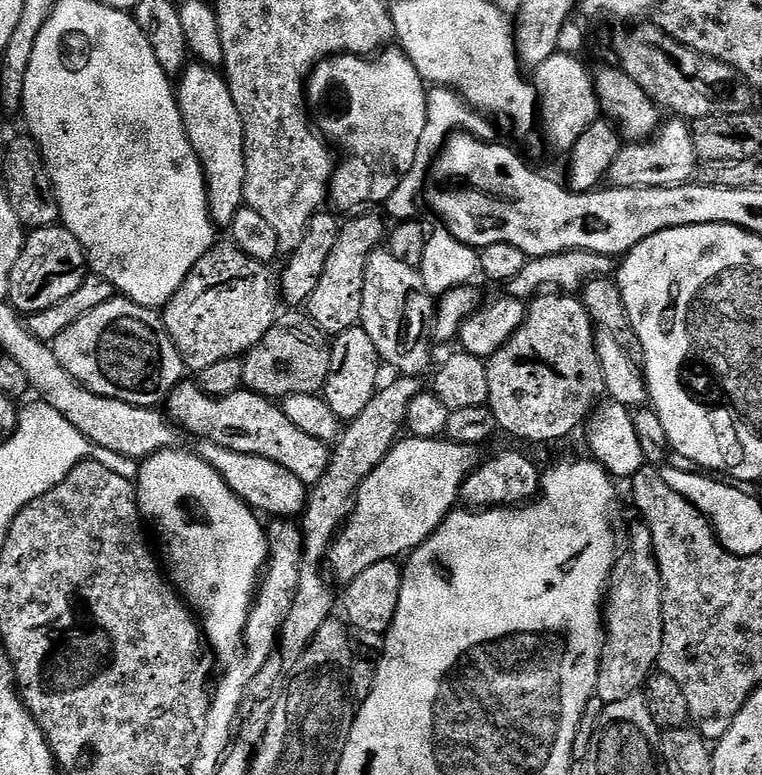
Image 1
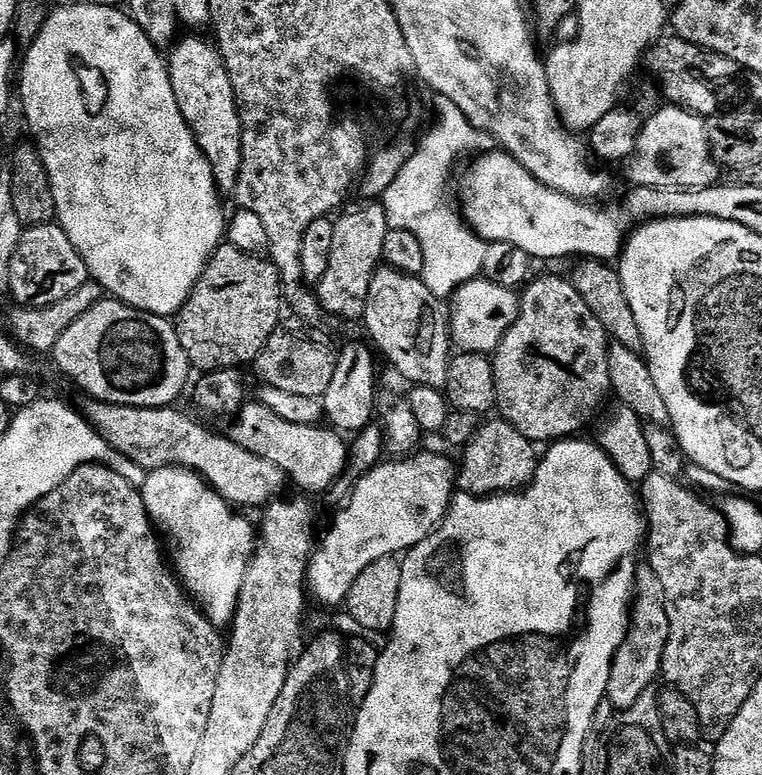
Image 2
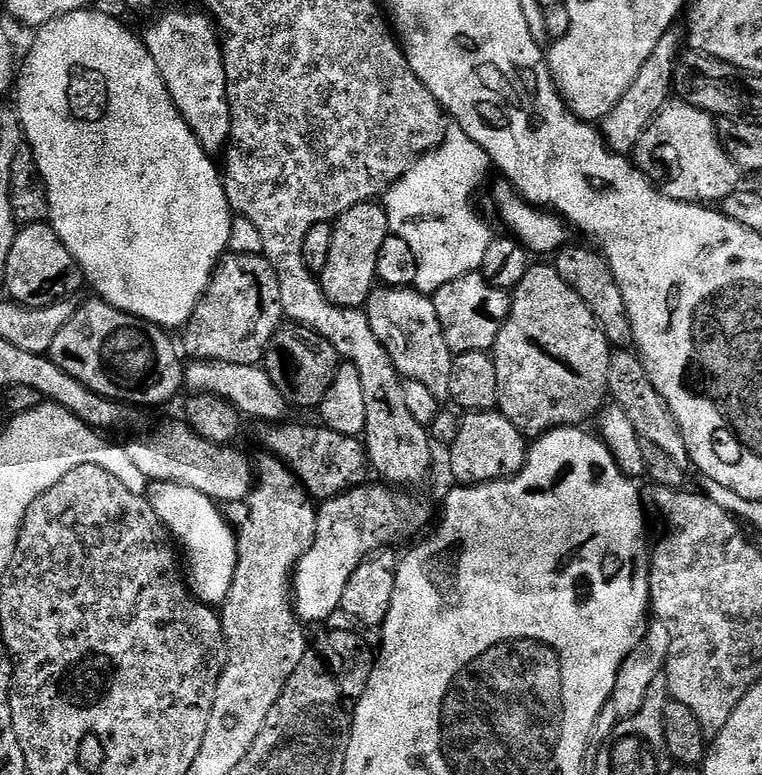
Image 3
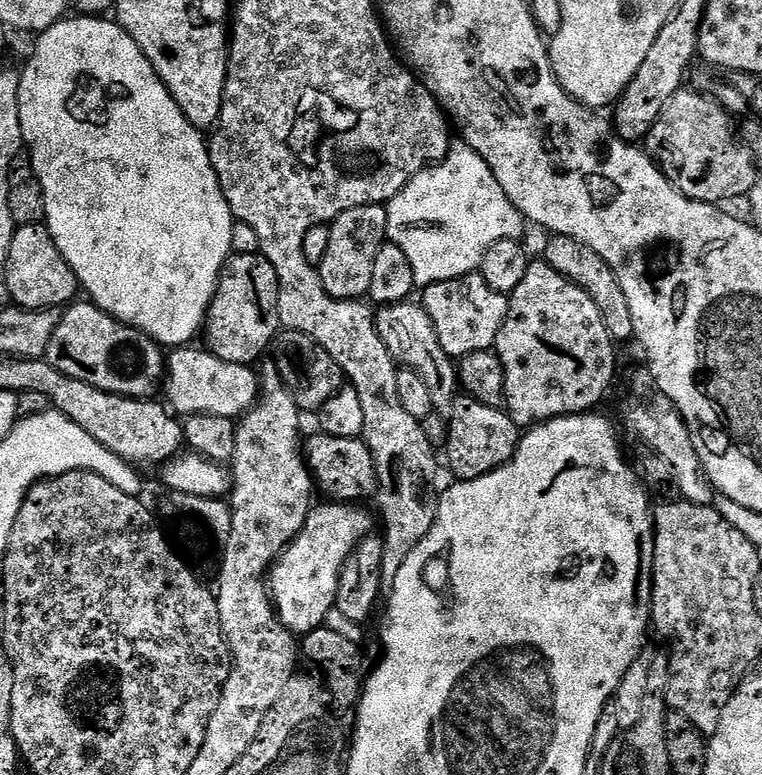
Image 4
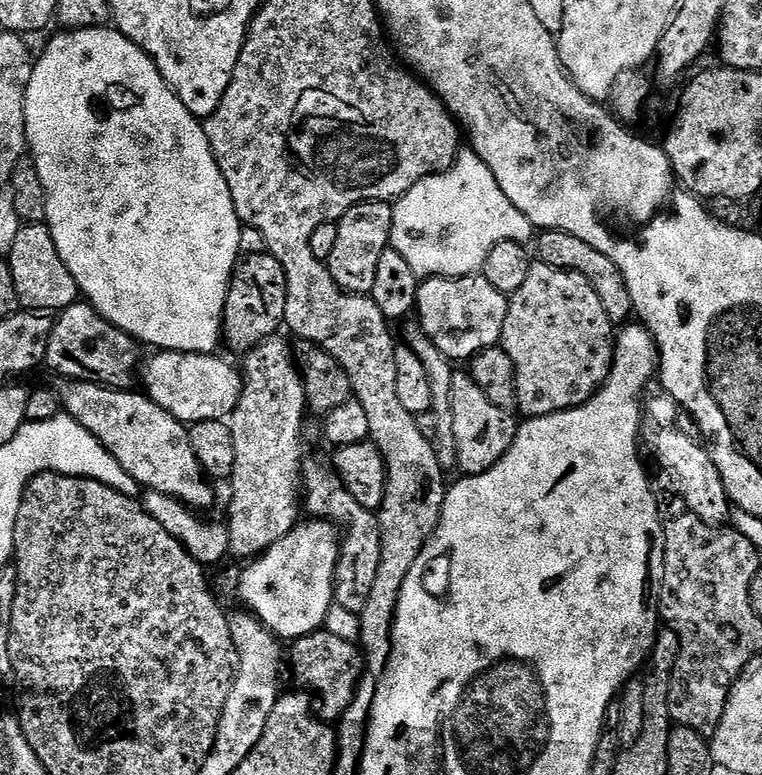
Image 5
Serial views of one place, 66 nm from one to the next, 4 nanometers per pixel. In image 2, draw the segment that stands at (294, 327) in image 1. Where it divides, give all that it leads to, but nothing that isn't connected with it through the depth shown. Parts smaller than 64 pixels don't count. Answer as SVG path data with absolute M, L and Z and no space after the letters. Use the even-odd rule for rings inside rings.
M295 318L285 319L276 327L266 346L258 354L254 369L263 383L299 397L319 400L330 386L336 365L337 349L332 348L332 340L323 332L323 327L305 324Z

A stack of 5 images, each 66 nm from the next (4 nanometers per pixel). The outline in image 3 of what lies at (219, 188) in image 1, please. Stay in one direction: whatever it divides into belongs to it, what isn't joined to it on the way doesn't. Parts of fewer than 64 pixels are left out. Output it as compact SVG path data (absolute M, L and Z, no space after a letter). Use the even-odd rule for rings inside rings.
M168 12L142 32L142 39L162 74L162 82L166 82L174 106L205 152L216 158L230 143L232 119L220 34L211 15L200 12Z

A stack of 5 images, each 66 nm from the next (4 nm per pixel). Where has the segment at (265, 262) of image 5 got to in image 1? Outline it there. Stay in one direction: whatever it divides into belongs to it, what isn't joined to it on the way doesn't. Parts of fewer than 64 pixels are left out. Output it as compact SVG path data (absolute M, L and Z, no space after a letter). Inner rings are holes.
M217 243L186 274L182 286L170 297L162 309L164 329L170 334L174 346L180 351L185 369L199 370L206 366L214 366L214 362L222 362L226 358L240 358L247 354L274 326L276 317L282 308L282 297L277 273L267 263L255 260L236 244Z

